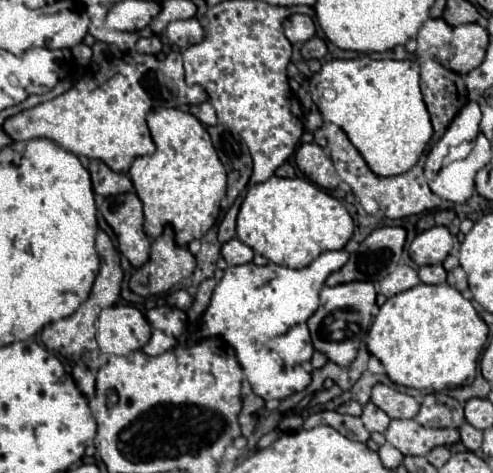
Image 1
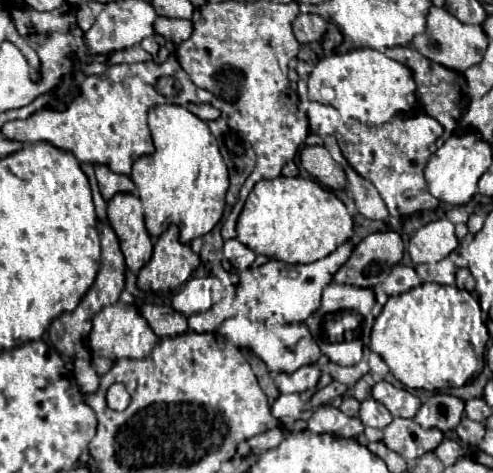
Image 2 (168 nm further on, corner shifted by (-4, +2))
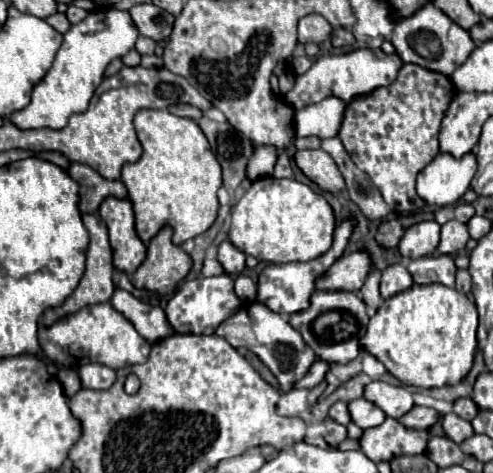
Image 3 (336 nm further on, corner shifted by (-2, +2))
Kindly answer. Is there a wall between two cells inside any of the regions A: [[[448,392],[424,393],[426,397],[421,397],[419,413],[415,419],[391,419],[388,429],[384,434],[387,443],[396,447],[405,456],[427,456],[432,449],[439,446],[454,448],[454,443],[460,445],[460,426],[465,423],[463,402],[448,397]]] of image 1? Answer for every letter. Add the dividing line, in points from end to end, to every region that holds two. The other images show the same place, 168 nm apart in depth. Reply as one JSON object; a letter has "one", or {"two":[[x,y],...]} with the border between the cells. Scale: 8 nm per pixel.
{"A":{"two":[[414,420],[424,426],[450,427],[458,430]]}}

